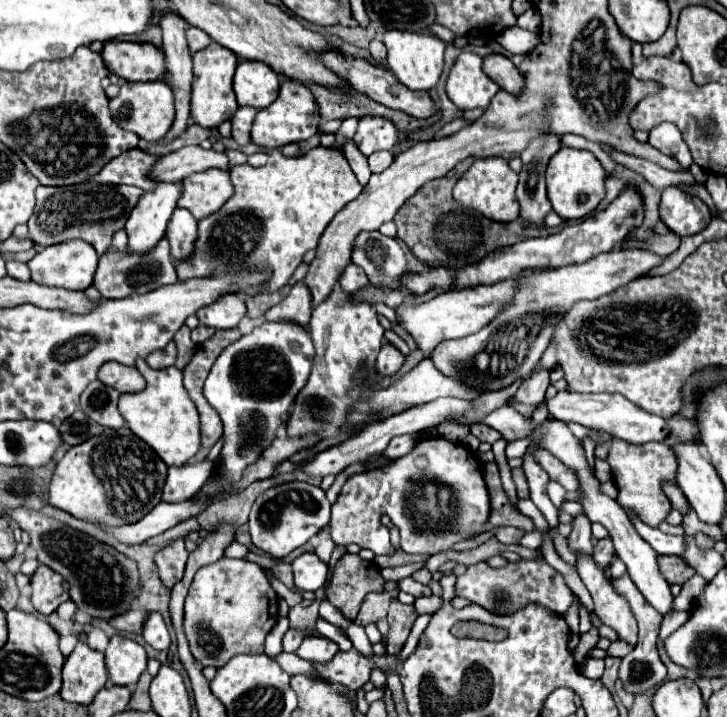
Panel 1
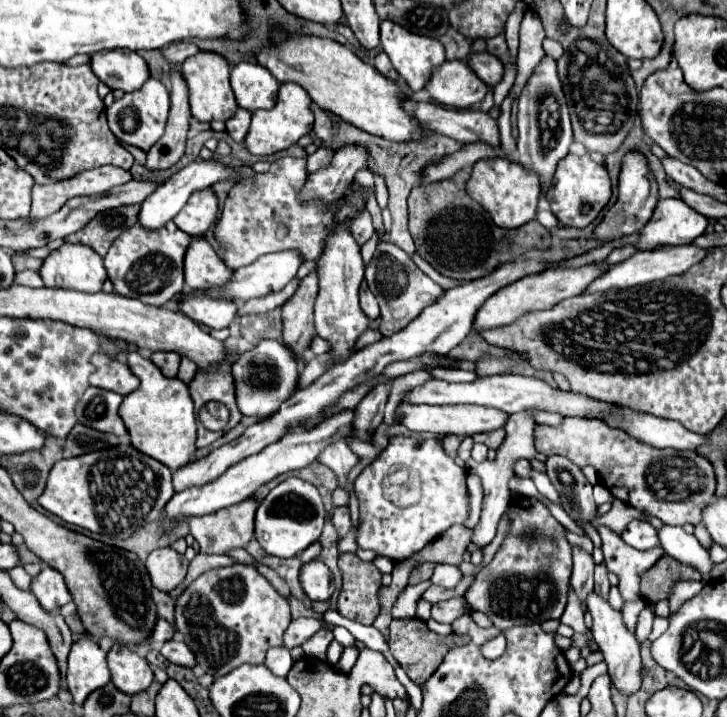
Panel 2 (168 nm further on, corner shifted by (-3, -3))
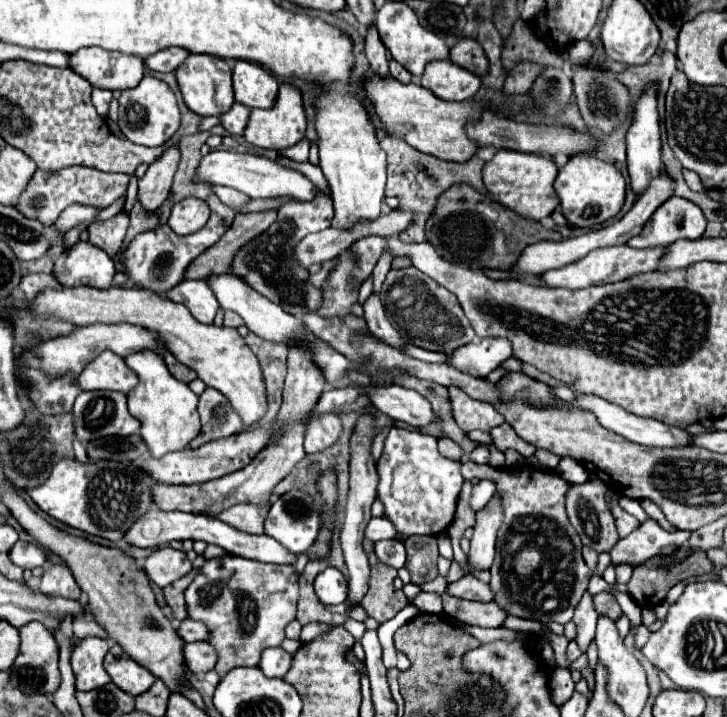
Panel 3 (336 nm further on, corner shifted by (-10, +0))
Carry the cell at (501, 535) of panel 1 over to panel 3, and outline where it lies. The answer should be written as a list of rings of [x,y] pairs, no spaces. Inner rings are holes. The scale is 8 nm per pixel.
[[[495,495],[479,513],[477,513],[477,523],[475,531],[471,537],[471,549],[467,553],[469,563],[477,571],[491,569],[493,555],[495,555],[495,539],[497,539],[497,529],[503,521],[503,511],[499,505],[499,497]]]

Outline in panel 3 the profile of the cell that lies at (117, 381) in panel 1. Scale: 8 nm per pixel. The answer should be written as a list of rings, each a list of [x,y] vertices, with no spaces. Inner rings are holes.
[[[103,351],[79,375],[79,387],[83,391],[109,389],[109,391],[129,393],[135,385],[137,385],[137,375],[125,365],[125,361],[119,355],[111,351]]]

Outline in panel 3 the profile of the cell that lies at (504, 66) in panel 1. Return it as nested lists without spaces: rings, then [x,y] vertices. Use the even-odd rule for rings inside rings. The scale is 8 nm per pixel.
[[[457,39],[449,49],[449,59],[481,77],[489,71],[489,61],[475,39]]]

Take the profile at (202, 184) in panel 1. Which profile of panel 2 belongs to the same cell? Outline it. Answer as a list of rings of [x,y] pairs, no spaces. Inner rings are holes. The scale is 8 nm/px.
[[[212,188],[196,190],[186,202],[186,206],[176,214],[174,224],[186,234],[206,234],[220,212],[218,196]]]

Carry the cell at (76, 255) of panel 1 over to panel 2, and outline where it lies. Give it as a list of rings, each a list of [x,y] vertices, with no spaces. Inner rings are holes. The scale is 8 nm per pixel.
[[[62,244],[58,250],[52,250],[40,268],[40,278],[44,286],[52,288],[70,288],[80,292],[98,292],[106,280],[106,270],[102,258],[84,244]]]

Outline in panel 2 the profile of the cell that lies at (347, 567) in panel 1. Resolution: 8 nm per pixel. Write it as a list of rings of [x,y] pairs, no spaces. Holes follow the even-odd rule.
[[[342,554],[338,568],[344,580],[342,592],[338,596],[338,612],[360,624],[372,624],[380,612],[380,570],[372,562],[362,562],[356,554]]]

